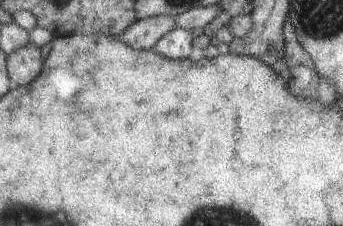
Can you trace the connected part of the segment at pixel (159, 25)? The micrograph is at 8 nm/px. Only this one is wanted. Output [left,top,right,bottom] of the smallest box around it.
[116,16,176,50]

